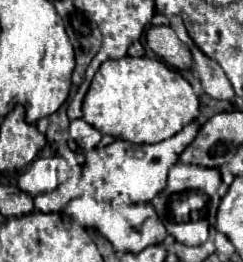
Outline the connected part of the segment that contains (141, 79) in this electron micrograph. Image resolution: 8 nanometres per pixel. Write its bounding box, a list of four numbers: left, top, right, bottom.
[82,57,200,145]

